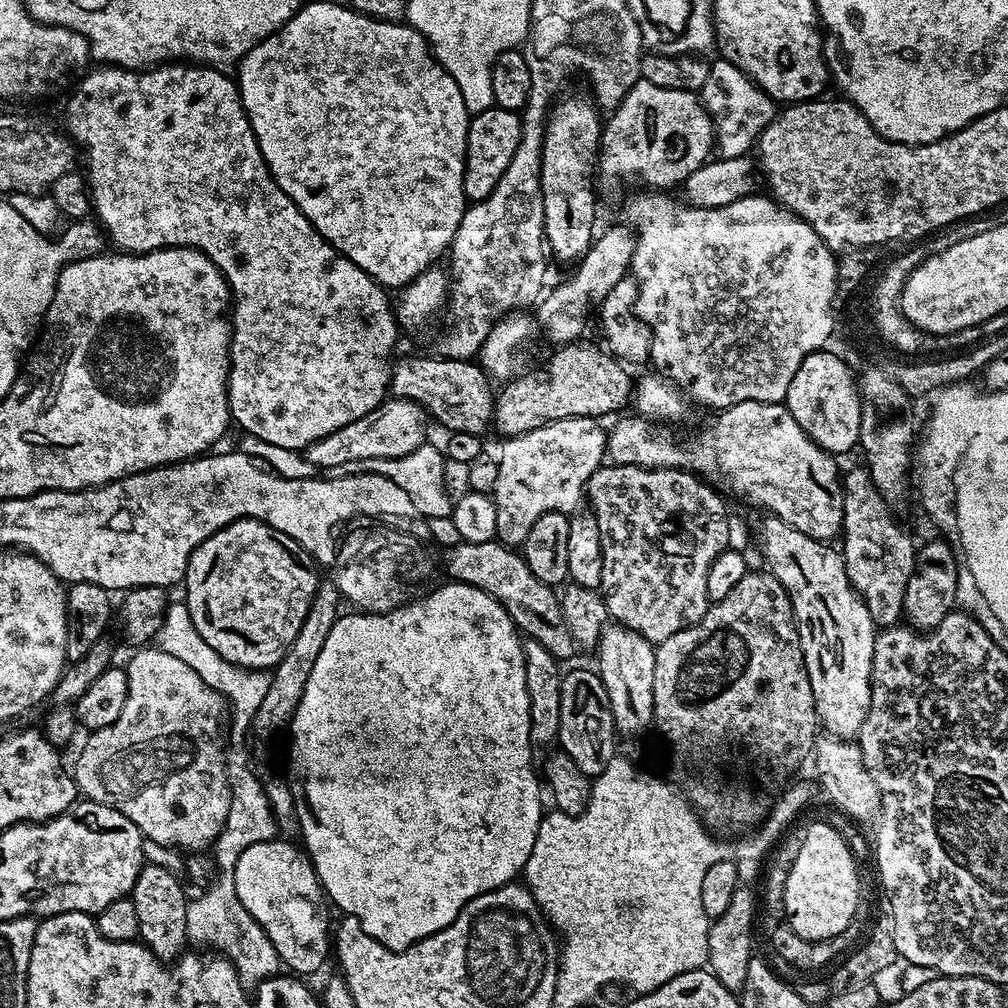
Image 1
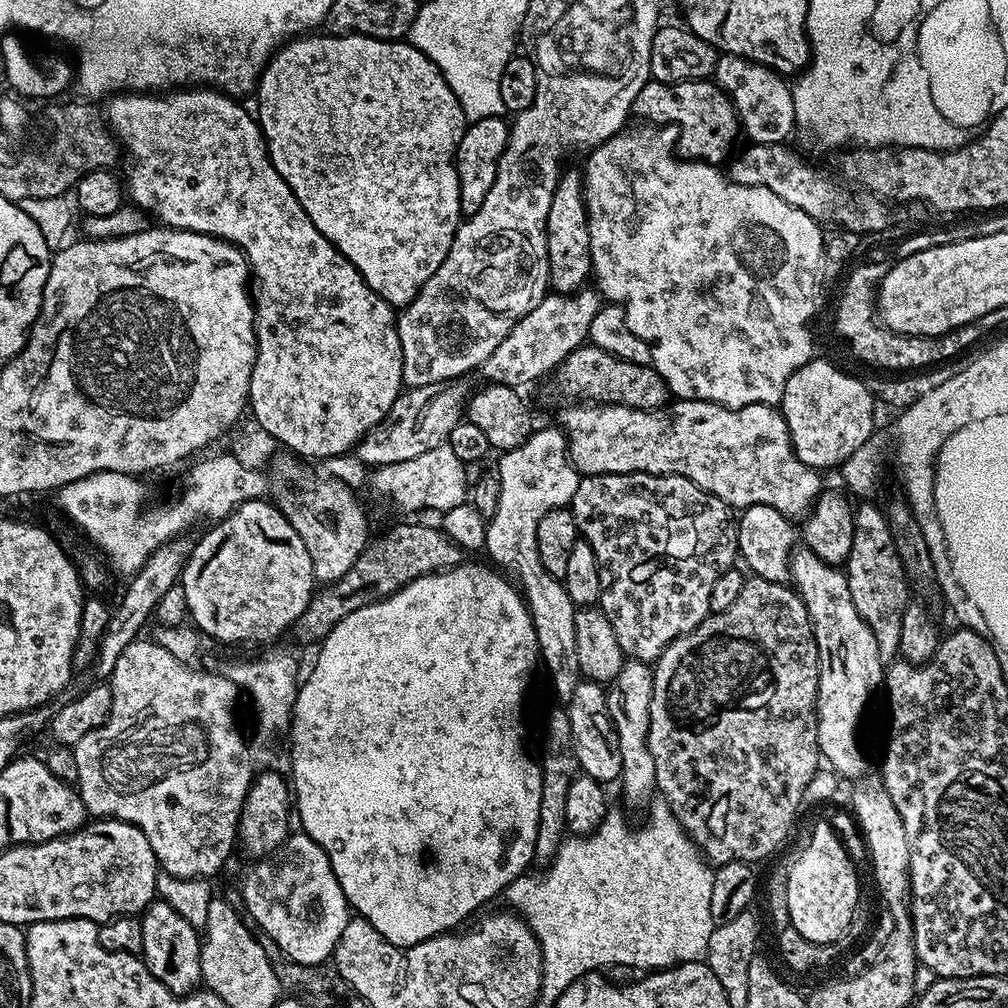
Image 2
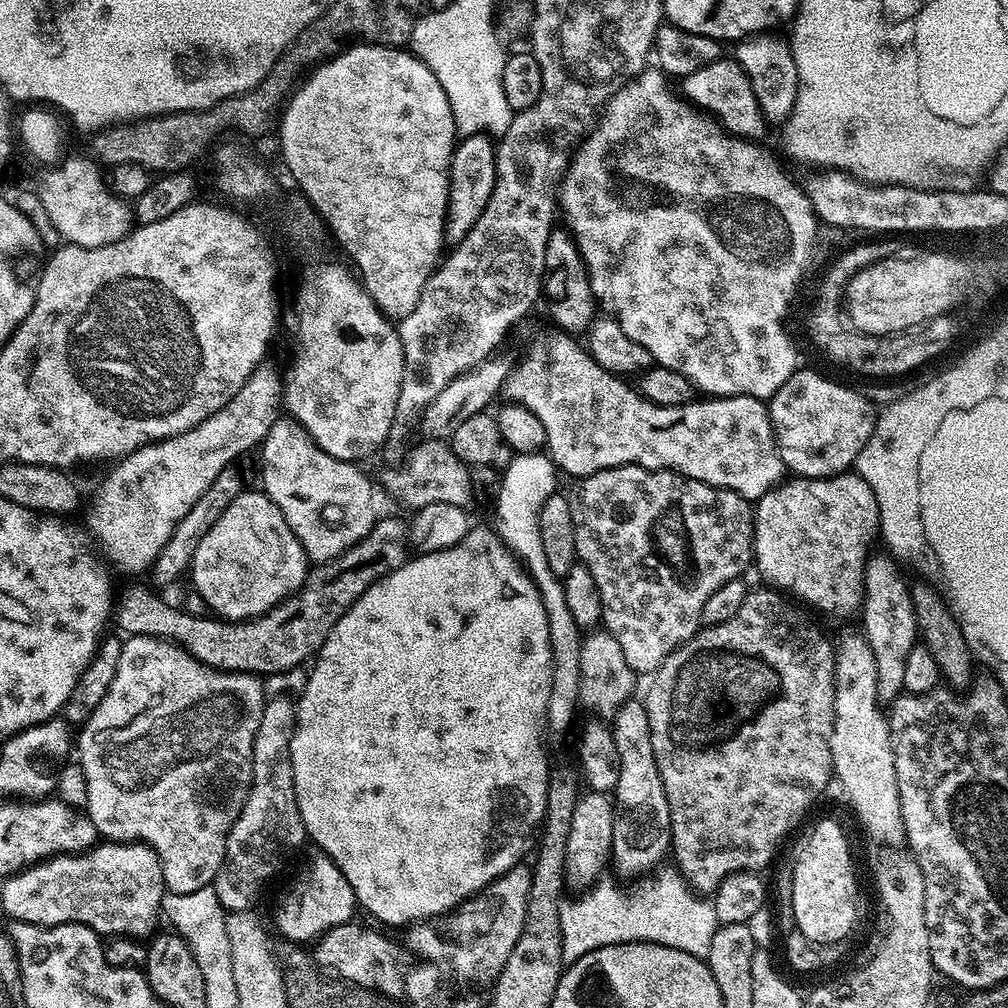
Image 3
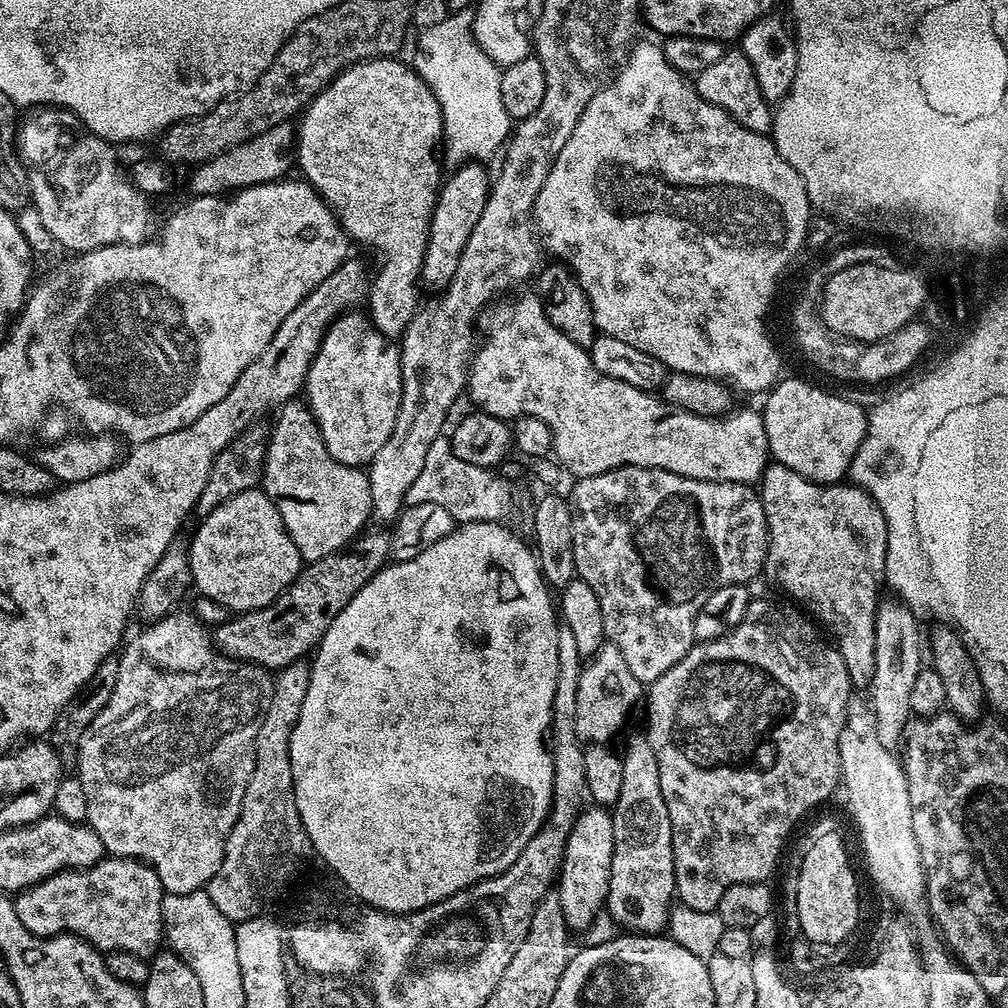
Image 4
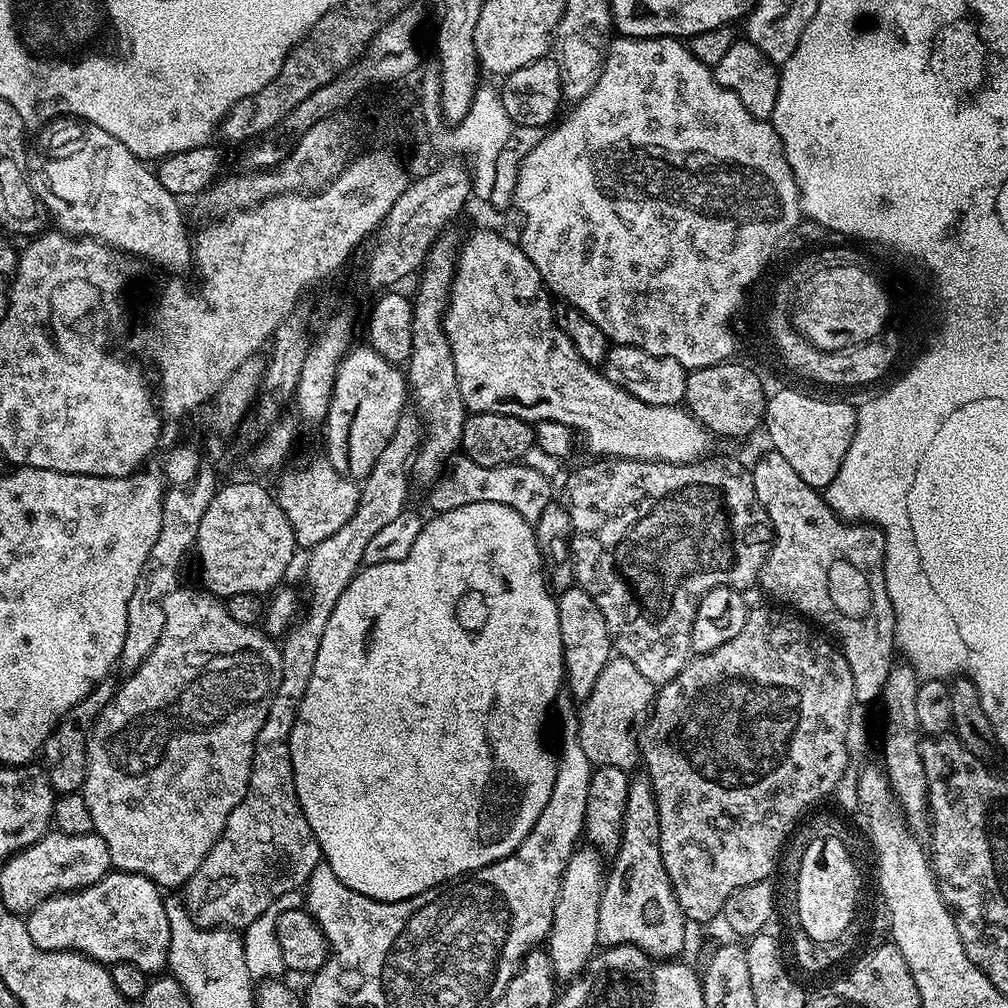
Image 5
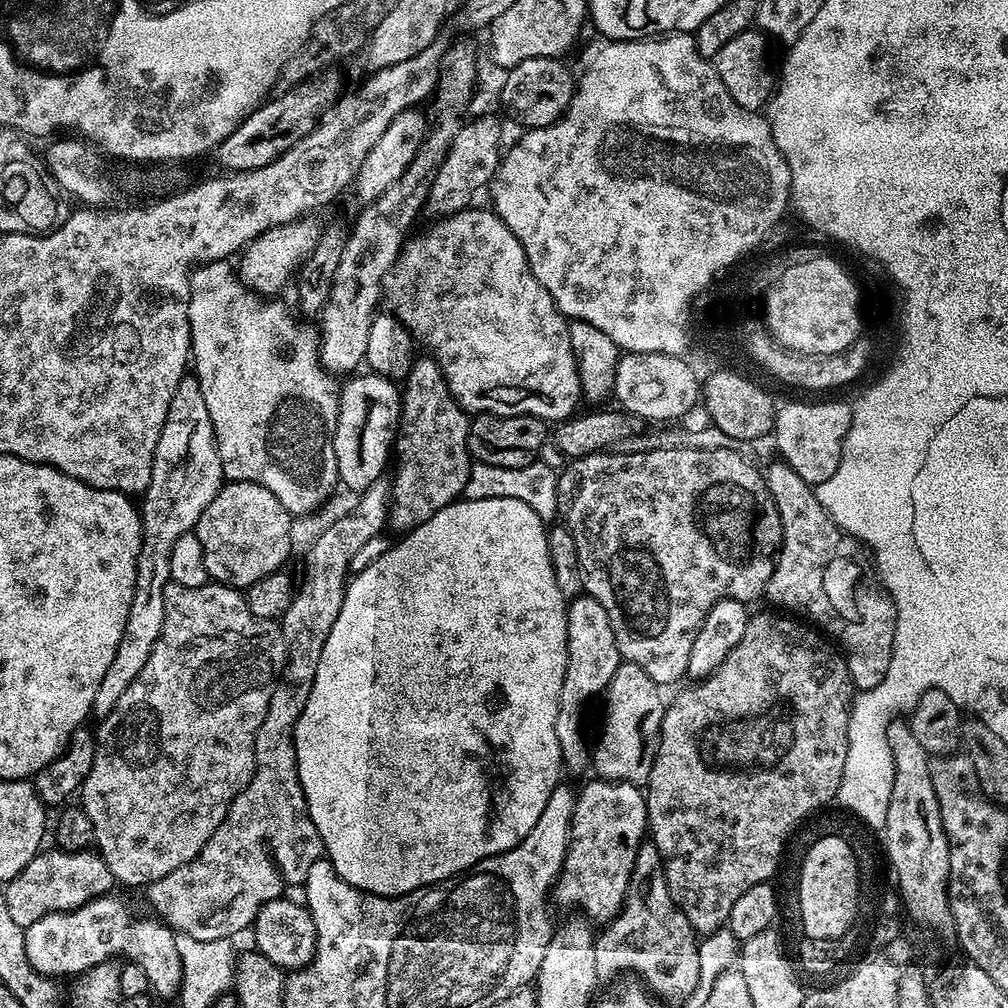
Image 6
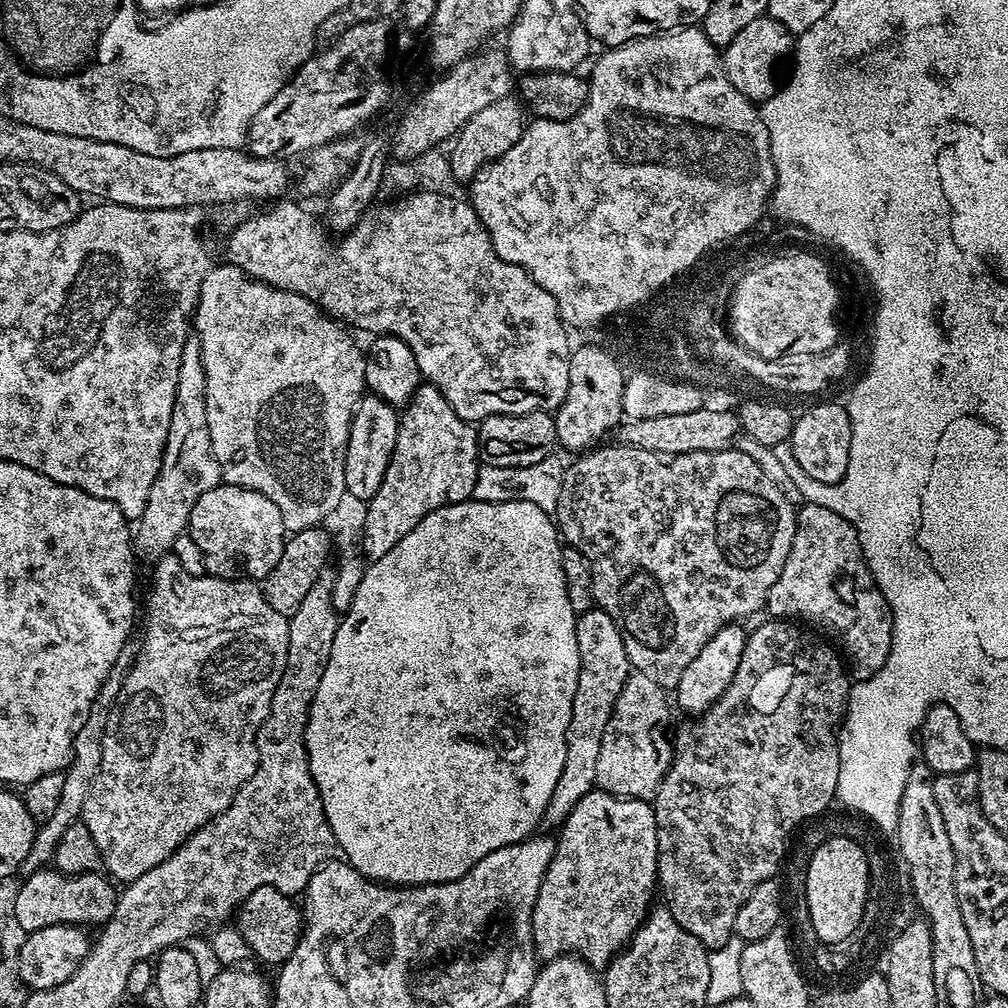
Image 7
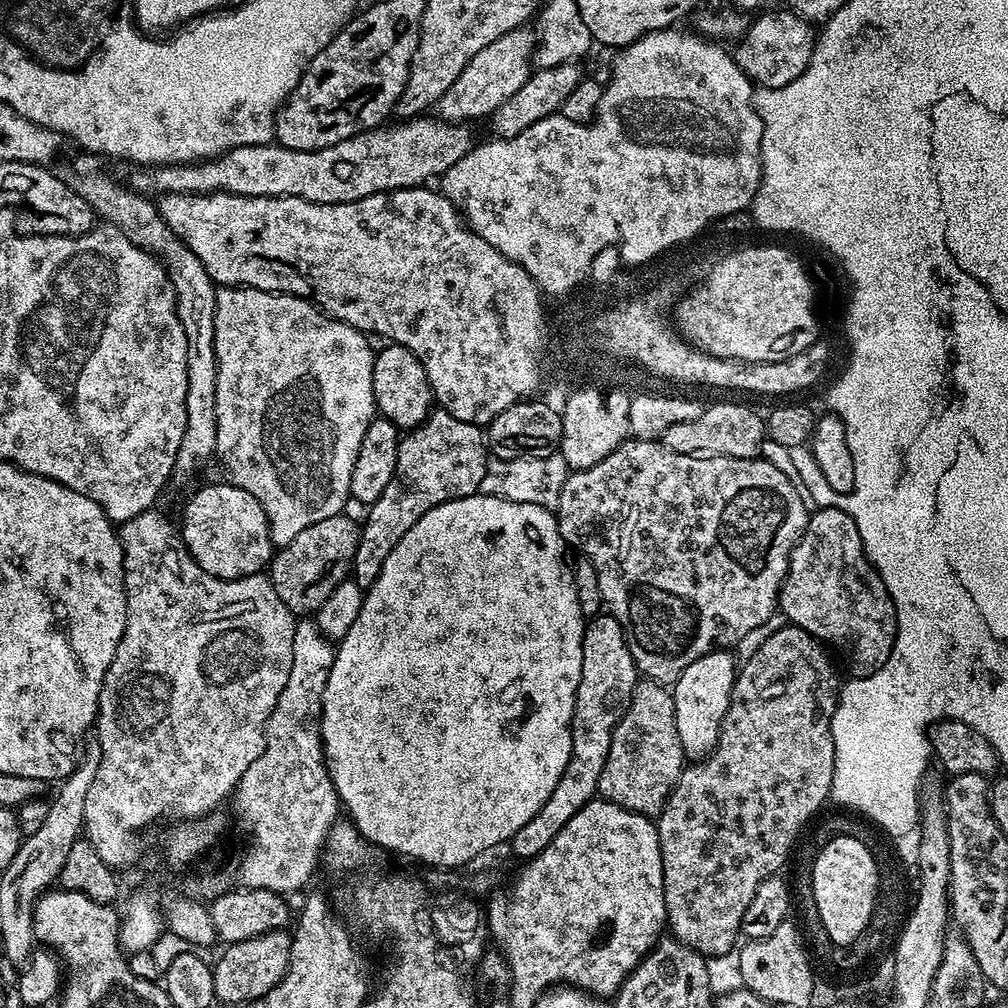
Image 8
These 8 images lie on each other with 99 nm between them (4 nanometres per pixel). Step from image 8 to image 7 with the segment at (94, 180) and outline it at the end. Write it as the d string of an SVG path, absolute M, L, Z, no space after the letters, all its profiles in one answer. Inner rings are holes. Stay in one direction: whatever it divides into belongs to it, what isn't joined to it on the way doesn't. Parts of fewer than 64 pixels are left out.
M190 338L184 343L182 362L178 366L178 390L174 394L174 414L170 418L170 434L164 447L162 466L158 470L158 478L154 478L154 486L150 486L150 498L146 498L146 510L142 510L140 519L135 521L132 537L132 550L137 561L155 562L169 555L176 544L176 539L185 535L190 510L194 510L194 502L206 494L206 490L214 490L222 482L220 464L212 453L210 442L210 426L206 422L206 370L202 366L200 341Z

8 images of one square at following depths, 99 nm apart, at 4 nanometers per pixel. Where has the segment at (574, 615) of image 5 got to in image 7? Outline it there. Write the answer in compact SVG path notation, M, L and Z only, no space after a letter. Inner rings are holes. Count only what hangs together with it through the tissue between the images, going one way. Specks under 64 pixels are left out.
M593 606L589 612L579 613L576 617L578 634L578 654L580 655L580 673L578 690L572 703L570 726L566 730L566 762L562 766L562 778L554 786L554 794L544 811L543 827L556 830L566 822L566 818L586 798L588 792L596 788L596 771L598 770L598 750L602 746L602 734L618 694L630 675L630 665L622 634L610 614Z

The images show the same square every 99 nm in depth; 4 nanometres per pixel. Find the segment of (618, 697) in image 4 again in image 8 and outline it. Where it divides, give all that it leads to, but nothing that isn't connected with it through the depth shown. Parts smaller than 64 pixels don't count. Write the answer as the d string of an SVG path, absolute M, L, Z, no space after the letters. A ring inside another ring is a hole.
M641 679L632 691L632 701L623 718L612 731L610 750L597 788L599 797L649 818L657 817L686 764L677 734L671 691L654 680Z

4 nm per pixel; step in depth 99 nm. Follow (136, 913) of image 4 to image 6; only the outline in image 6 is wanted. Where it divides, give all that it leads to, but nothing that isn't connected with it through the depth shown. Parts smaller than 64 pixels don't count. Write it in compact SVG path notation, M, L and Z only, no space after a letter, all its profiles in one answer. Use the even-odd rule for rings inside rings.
M117 894L95 896L90 902L69 912L48 912L38 922L24 929L26 958L40 976L61 978L79 977L88 969L107 964L116 956L130 964L142 966L146 970L148 987L164 1000L175 1001L182 986L182 963L178 956L177 933L163 920L135 916L128 904Z

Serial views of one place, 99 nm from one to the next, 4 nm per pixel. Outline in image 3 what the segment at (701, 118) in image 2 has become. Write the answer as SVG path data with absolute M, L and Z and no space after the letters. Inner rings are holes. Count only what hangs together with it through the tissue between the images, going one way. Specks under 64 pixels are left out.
M721 58L710 62L710 66L702 66L702 70L694 70L694 74L683 77L682 84L683 99L707 113L729 136L738 136L741 140L753 142L761 139L759 136L766 129L766 121L758 100L754 98L750 80L735 59Z

